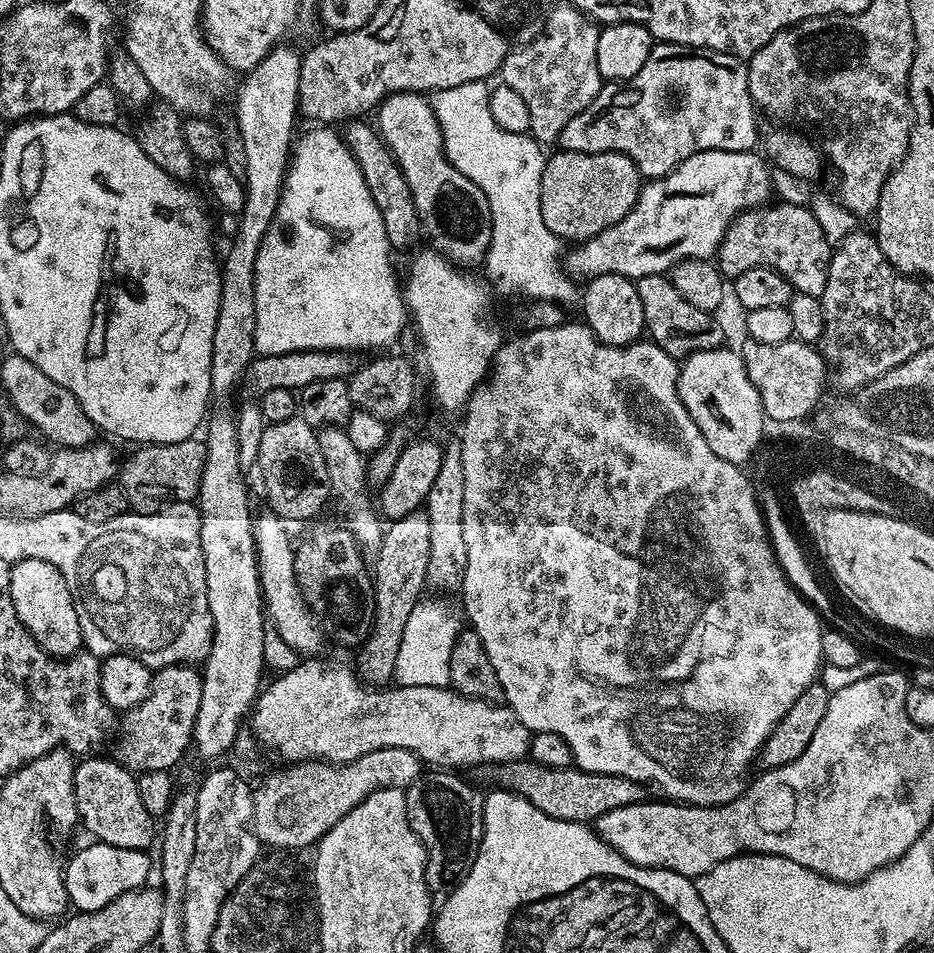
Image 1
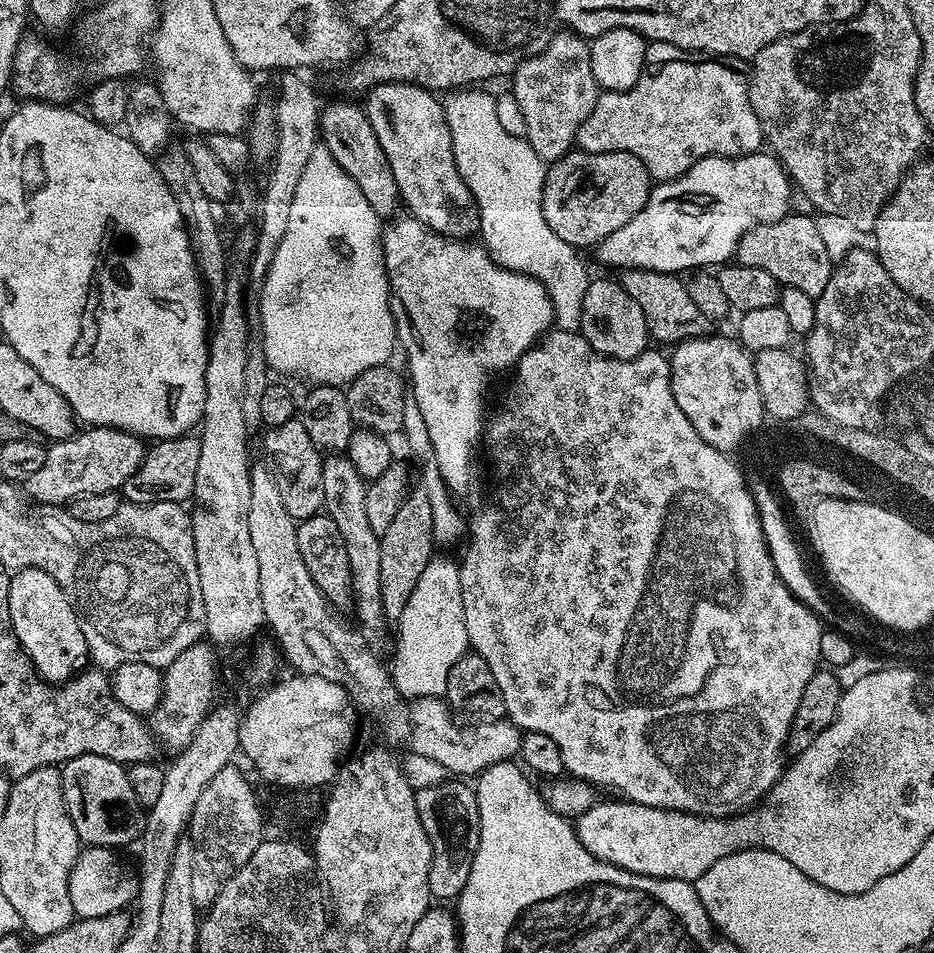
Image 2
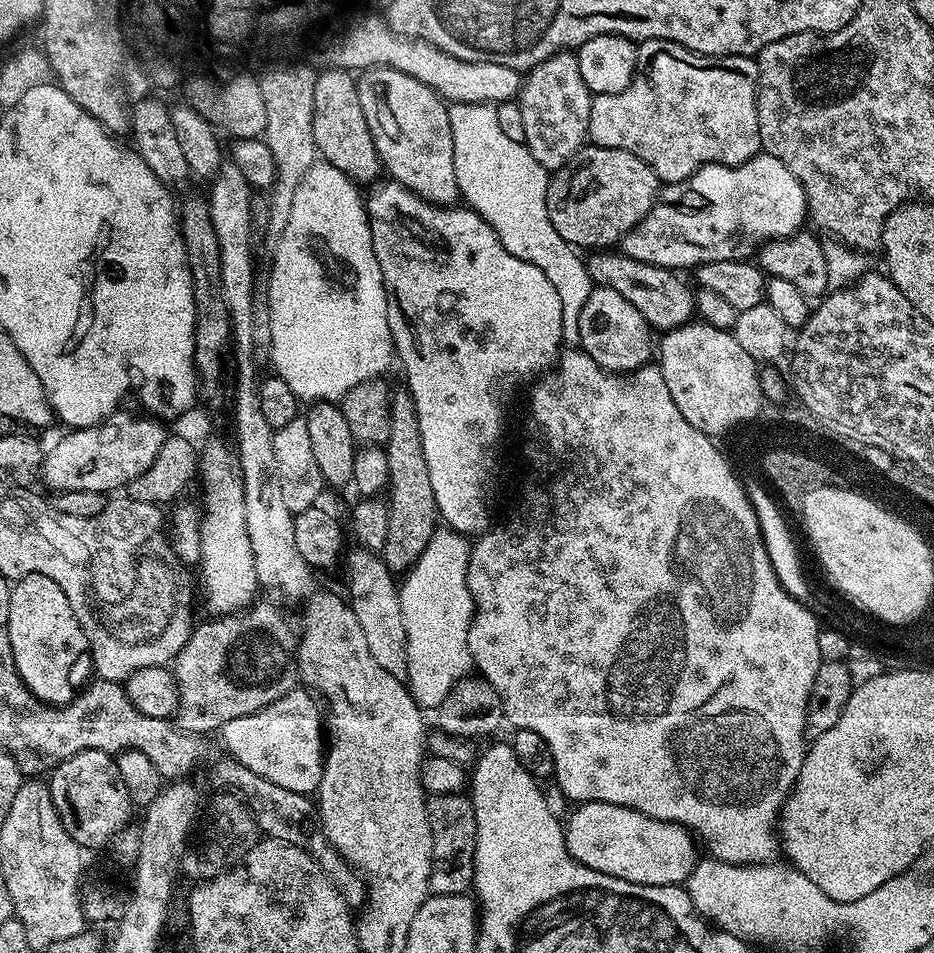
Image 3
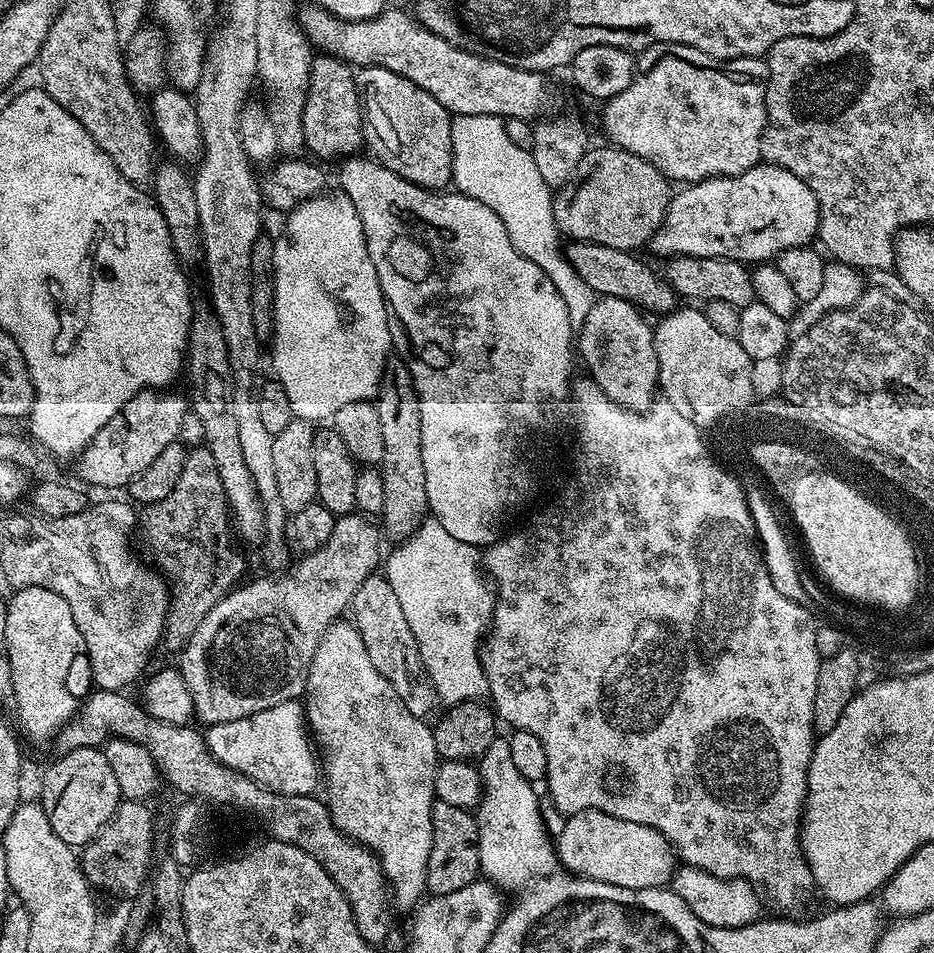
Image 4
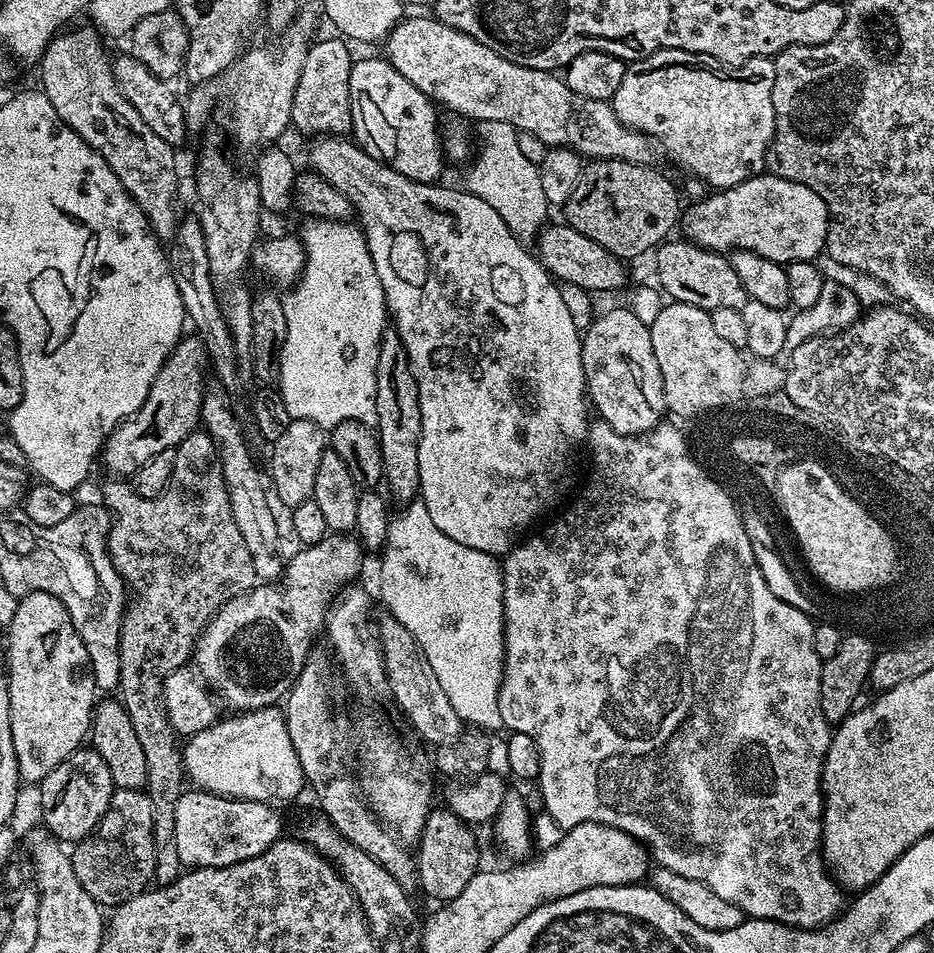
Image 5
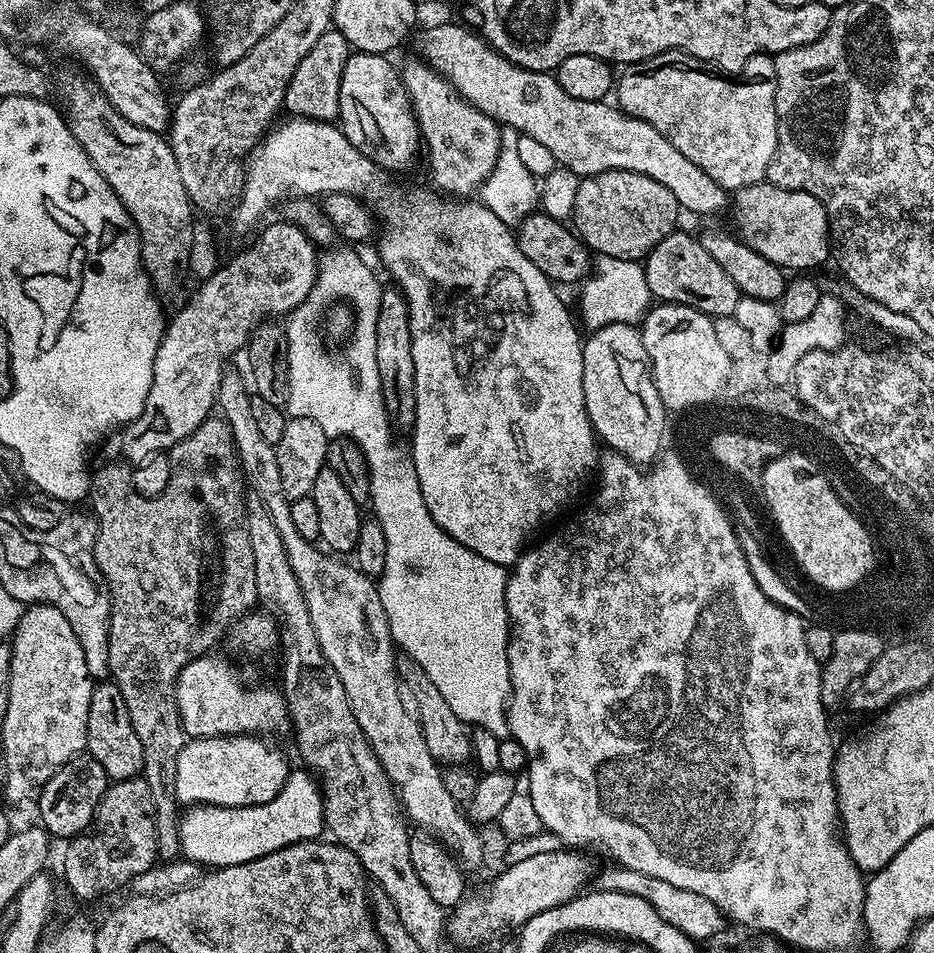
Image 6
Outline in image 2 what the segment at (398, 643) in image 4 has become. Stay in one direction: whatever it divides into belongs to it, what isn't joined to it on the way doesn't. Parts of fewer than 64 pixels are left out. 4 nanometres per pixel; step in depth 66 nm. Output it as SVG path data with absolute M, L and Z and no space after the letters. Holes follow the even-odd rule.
M332 454L324 460L323 511L338 526L338 534L342 534L342 542L346 542L346 558L350 558L352 574L354 612L360 615L359 623L365 629L380 628L386 624L386 617L382 610L382 550L379 535L374 530L370 530L370 522L366 522L367 489L368 484L362 478L362 474L358 474L358 470L343 455Z

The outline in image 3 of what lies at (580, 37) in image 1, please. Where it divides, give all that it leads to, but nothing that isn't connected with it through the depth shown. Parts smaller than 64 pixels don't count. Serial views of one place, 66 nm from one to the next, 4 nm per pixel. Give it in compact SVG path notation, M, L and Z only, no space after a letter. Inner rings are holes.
M571 51L560 52L527 73L518 97L522 126L526 129L524 144L549 173L556 173L576 157L588 140L588 123L593 94L582 80L578 58Z

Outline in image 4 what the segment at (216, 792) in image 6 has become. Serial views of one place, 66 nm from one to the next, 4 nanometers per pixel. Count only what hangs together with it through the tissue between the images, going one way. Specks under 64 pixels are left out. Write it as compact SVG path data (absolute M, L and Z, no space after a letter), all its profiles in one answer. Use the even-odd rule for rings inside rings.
M287 700L286 702L278 702L278 706L270 706L270 710L258 710L258 714L250 714L246 718L238 718L234 722L222 722L221 724L213 724L207 729L206 739L208 741L208 750L211 752L213 758L218 763L224 765L225 768L233 772L241 772L243 776L249 776L250 779L256 780L262 786L266 786L275 792L282 794L294 794L295 796L310 796L317 790L316 783L319 785L322 780L322 772L318 767L318 758L312 754L314 750L313 741L310 739L310 729L306 723L306 708L300 700Z

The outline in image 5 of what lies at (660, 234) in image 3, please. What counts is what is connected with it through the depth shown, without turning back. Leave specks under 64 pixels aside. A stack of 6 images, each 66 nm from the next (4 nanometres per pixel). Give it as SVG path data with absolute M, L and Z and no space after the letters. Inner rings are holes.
M761 174L751 176L746 182L738 182L738 186L721 188L692 202L682 212L683 239L699 248L721 254L733 250L750 250L762 258L770 258L770 262L790 265L799 260L815 261L816 255L825 251L824 243L828 233L828 207L810 186L799 184L797 180L787 180L781 176Z

